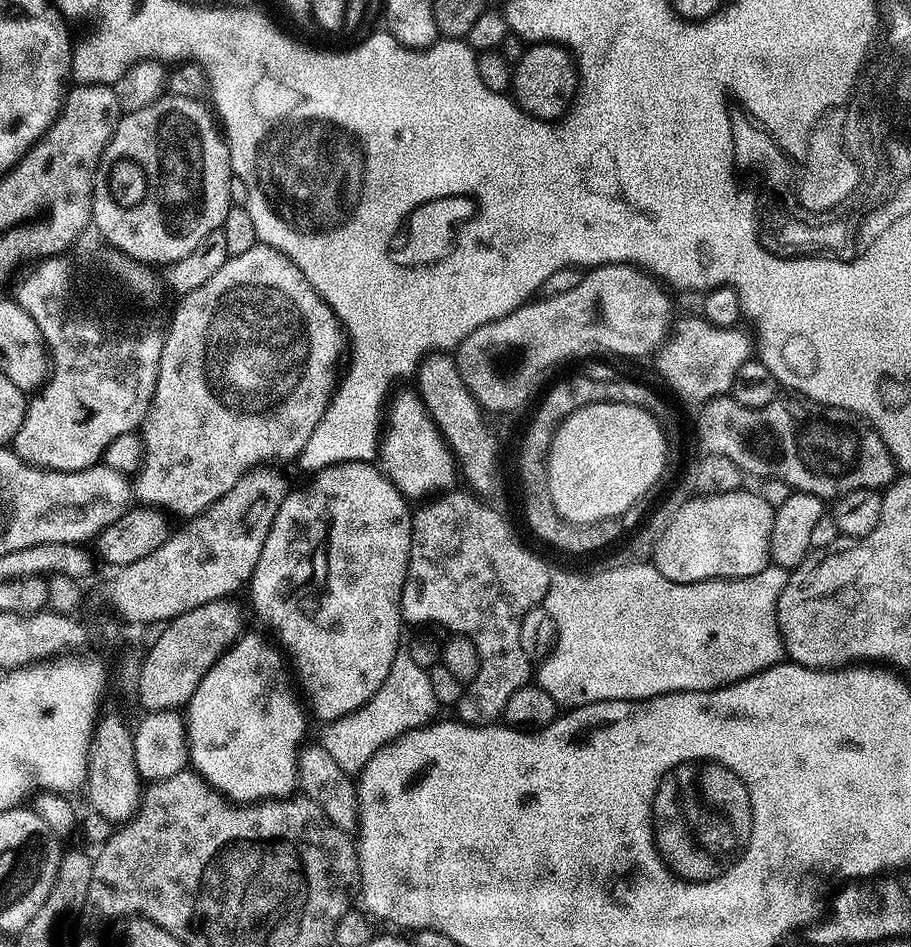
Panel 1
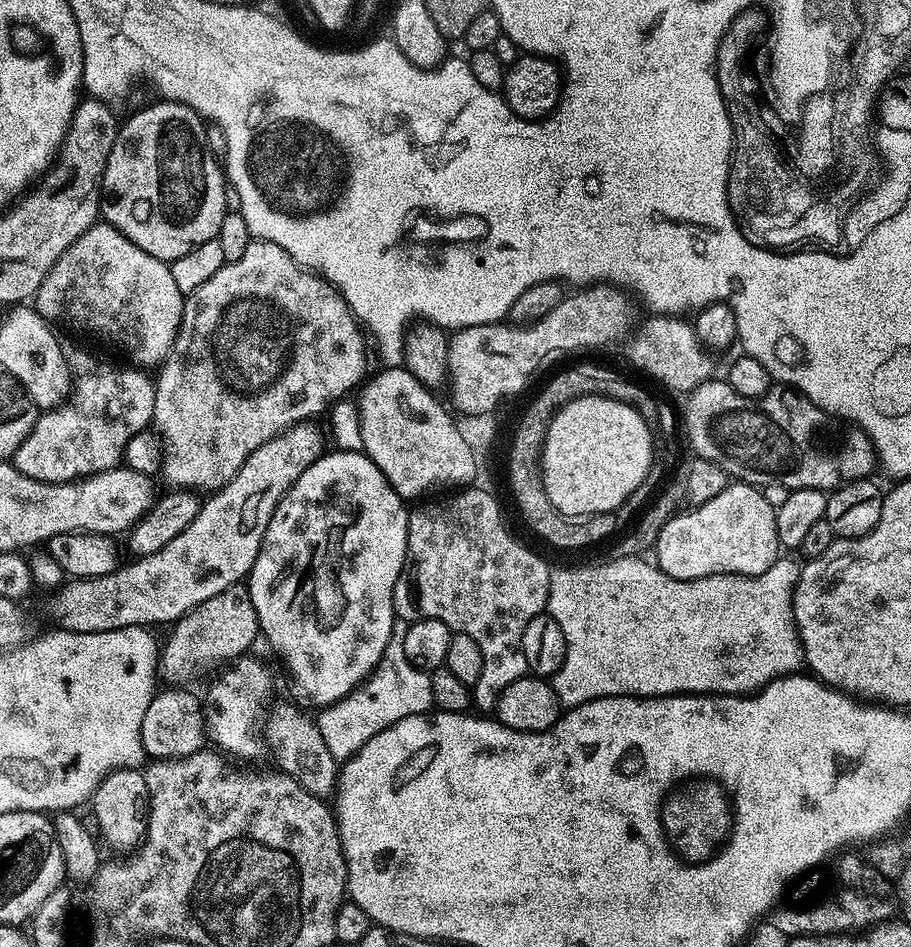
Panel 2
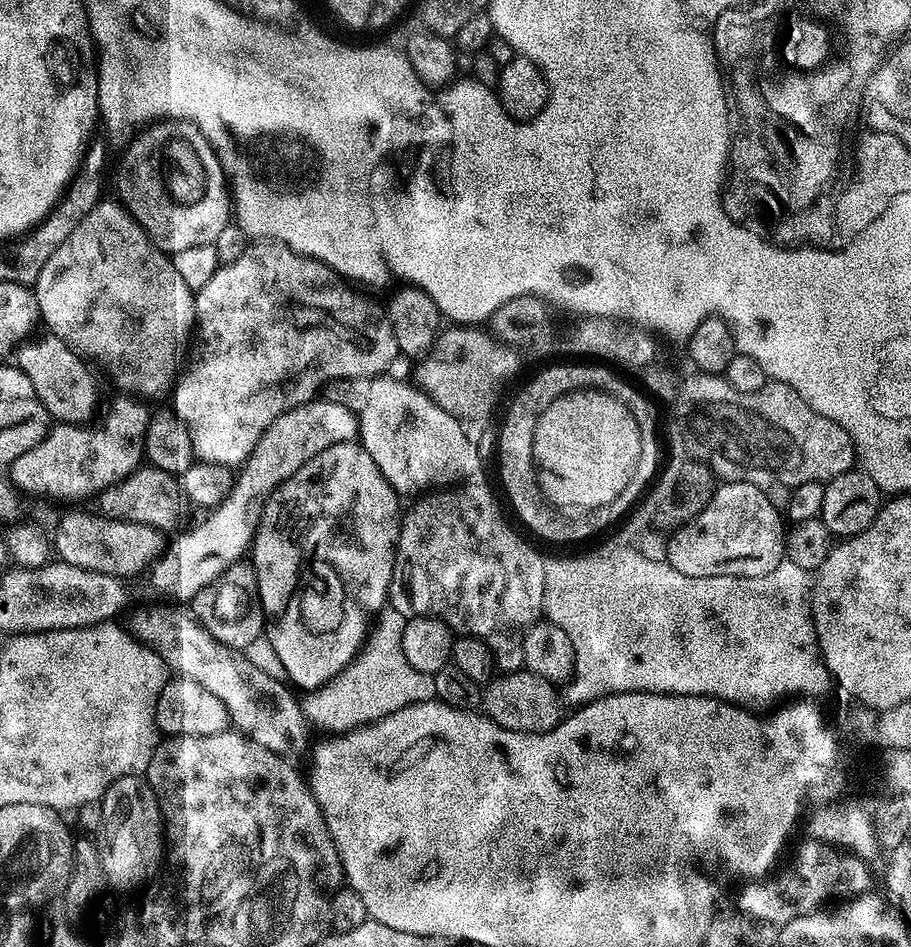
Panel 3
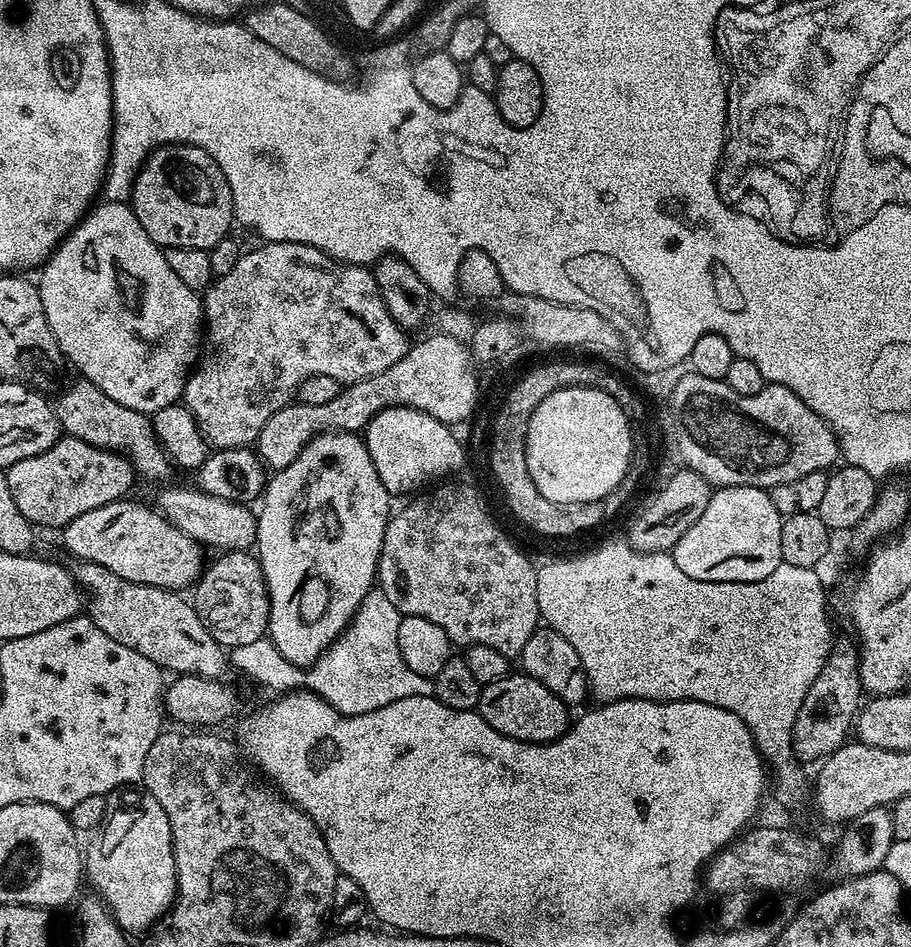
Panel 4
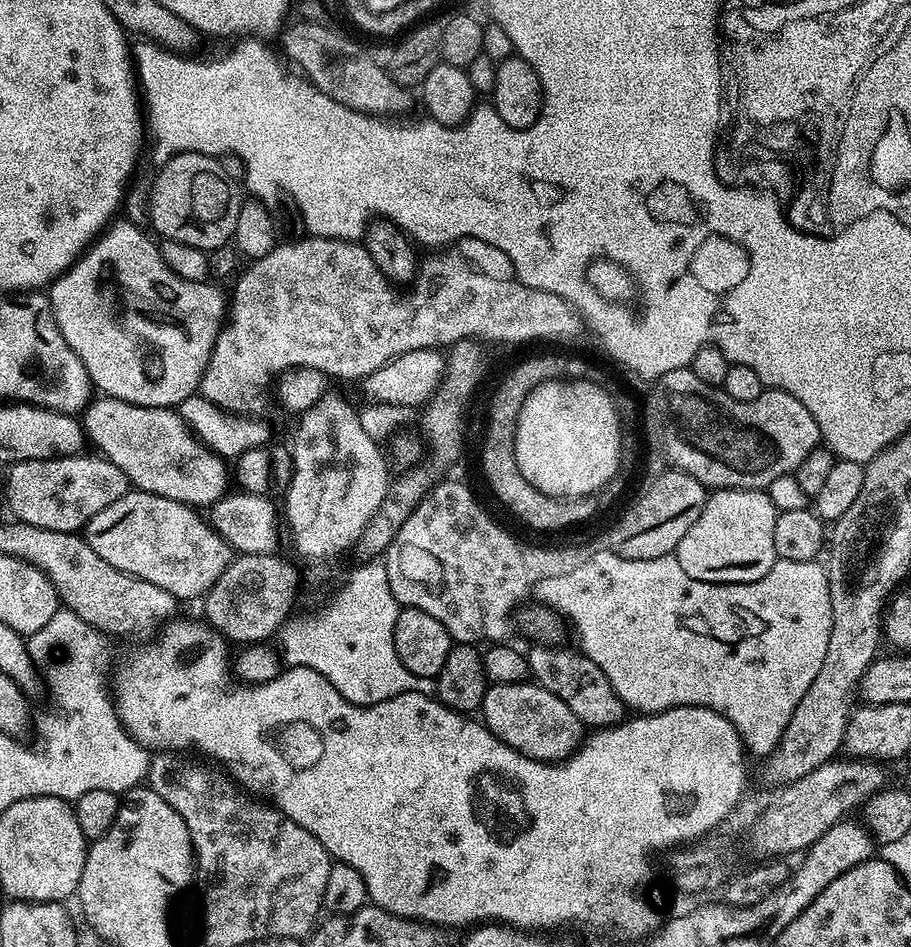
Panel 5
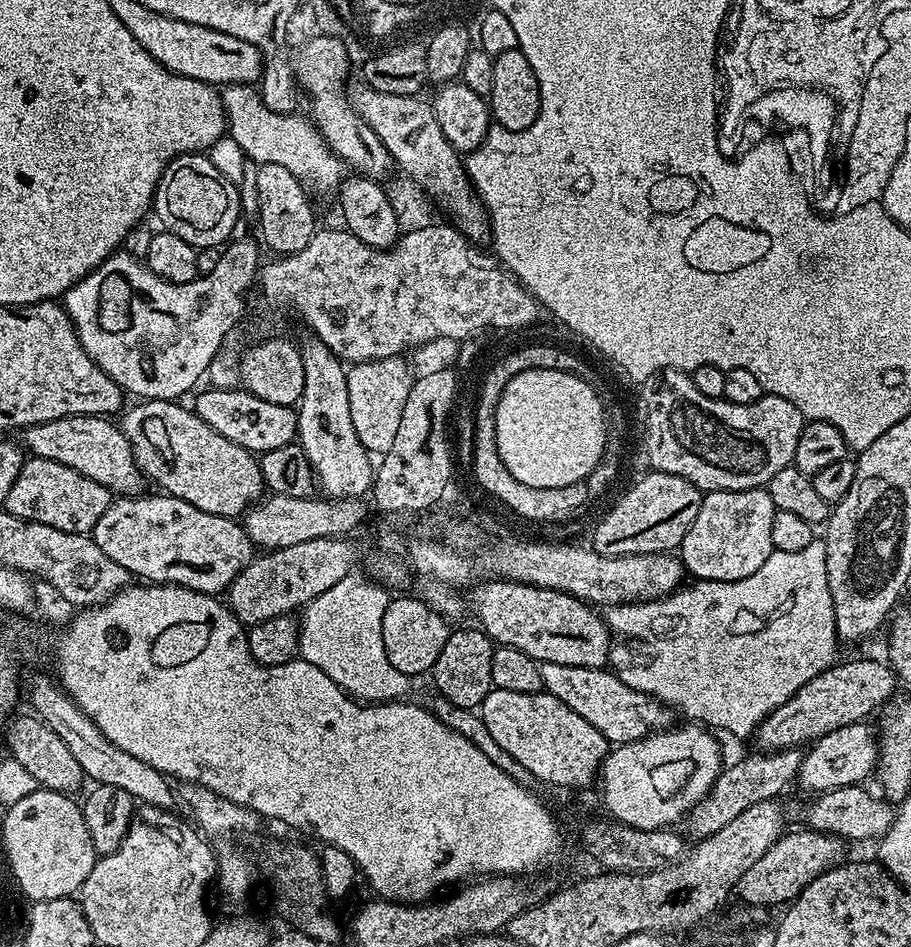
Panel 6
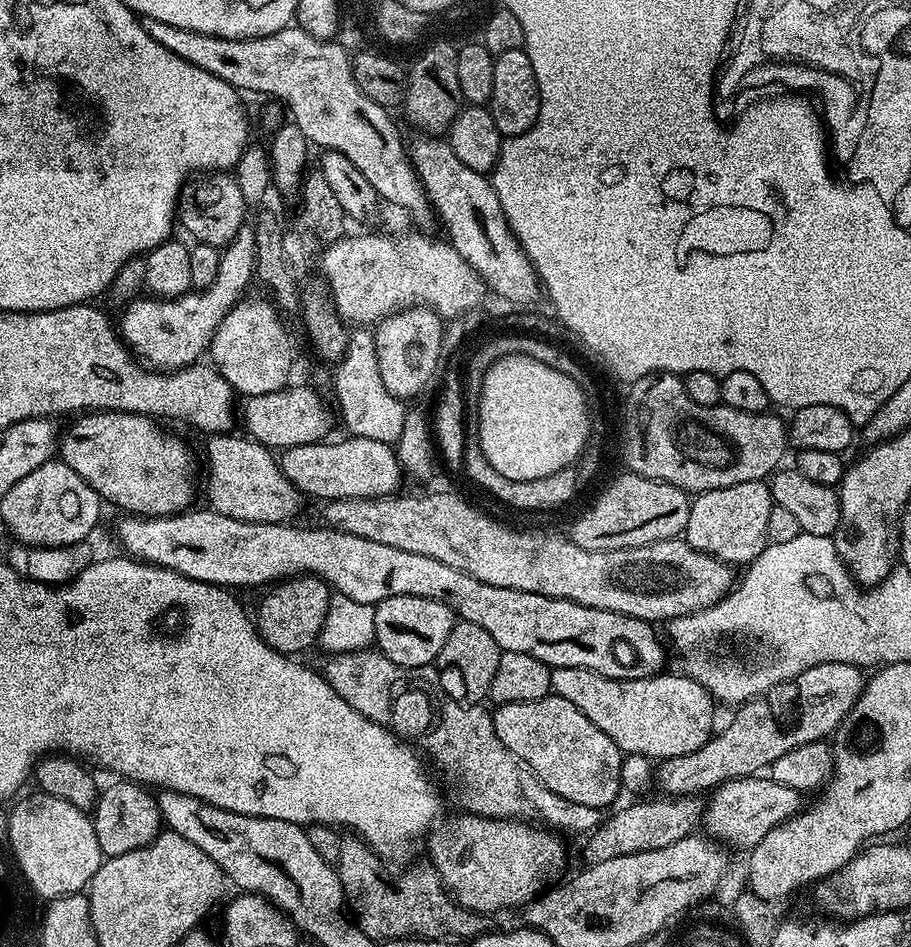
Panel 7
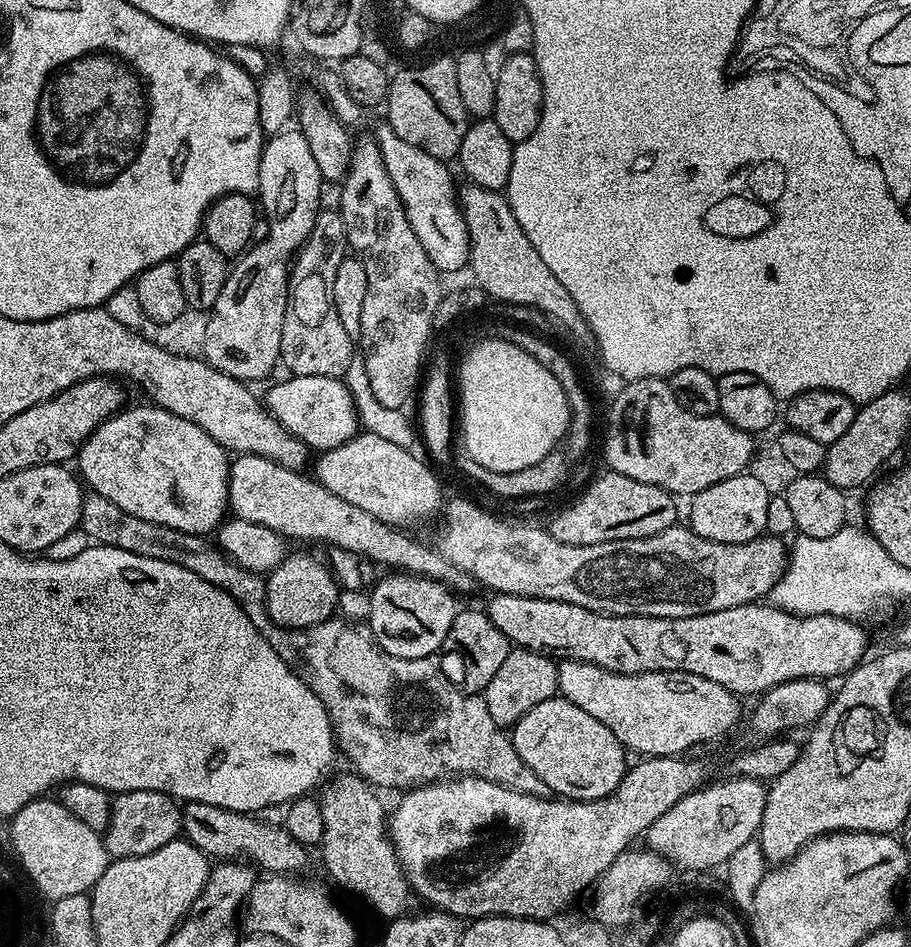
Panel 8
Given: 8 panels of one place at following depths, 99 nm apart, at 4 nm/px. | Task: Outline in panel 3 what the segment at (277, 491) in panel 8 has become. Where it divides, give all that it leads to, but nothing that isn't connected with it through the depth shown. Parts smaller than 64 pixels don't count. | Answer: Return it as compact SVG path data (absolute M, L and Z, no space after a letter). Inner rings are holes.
M43 334L37 340L28 338L15 349L14 364L19 368L20 375L34 386L34 394L42 402L42 406L48 411L53 421L61 424L84 424L91 414L97 411L96 408L96 380L92 377L93 369L81 357L69 348L66 342L51 334Z

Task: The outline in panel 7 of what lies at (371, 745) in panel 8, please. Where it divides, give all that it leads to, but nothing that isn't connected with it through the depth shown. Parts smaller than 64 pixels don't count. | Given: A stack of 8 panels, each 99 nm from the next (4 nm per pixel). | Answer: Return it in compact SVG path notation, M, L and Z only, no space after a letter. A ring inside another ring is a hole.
M379 650L332 654L327 659L324 668L322 667L322 675L330 687L358 714L370 718L370 722L389 728L397 736L411 742L417 749L425 753L428 751L442 767L456 772L457 778L464 783L465 790L472 795L473 802L480 804L479 811L483 815L493 818L519 818L525 822L535 822L537 825L559 830L561 833L588 831L591 833L600 827L601 809L570 802L562 798L562 794L554 794L548 789L513 752L502 746L502 738L498 738L494 730L492 712L480 704L465 706L454 702L454 698L450 698L450 694L444 692L440 673L432 664L421 668L403 668L390 662L390 658L386 658Z

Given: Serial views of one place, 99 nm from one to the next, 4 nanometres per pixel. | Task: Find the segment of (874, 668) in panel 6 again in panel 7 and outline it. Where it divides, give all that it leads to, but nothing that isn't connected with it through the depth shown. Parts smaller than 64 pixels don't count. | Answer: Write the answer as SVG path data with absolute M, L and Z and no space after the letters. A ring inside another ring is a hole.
M830 662L808 668L792 680L775 684L772 688L767 688L764 695L756 696L753 700L739 705L735 709L736 717L721 732L719 729L705 744L698 746L698 750L685 756L671 756L669 760L659 761L654 772L655 783L660 783L660 788L664 791L661 793L675 798L708 794L719 788L721 784L725 784L727 780L737 780L743 776L763 773L771 769L775 760L782 758L782 754L786 754L787 751L794 750L798 746L806 746L806 742L831 737L846 718L846 714L850 714L854 702L858 702L860 691L865 683L865 673L855 664Z

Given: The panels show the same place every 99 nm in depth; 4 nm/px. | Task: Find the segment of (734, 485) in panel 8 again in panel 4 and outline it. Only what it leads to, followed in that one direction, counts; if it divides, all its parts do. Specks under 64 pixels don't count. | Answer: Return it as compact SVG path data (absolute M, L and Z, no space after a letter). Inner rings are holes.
M734 486L733 488L717 487L713 491L706 510L702 510L702 518L678 538L678 542L670 550L677 568L682 574L690 574L690 578L698 578L702 582L758 582L770 574L782 562L782 517L774 510L774 502L770 502L767 491L754 486Z

